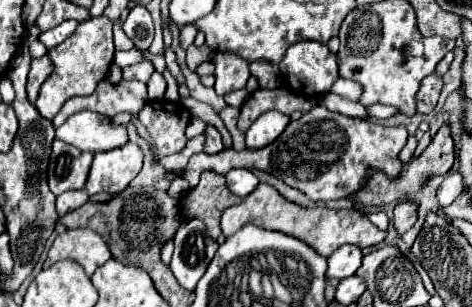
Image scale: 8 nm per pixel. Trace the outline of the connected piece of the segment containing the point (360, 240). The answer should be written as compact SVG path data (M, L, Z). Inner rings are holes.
M258 184L254 192L250 192L238 206L224 210L224 214L220 218L220 228L226 238L232 236L234 232L238 232L246 224L256 224L266 230L278 230L278 232L290 234L290 236L302 240L304 244L308 244L310 248L314 248L324 258L328 258L336 248L340 248L344 244L354 244L358 248L366 248L366 246L378 246L386 238L386 232L378 230L372 222L368 222L364 212L360 212L356 208L354 210L338 210L338 214L336 214L336 210L322 208L322 206L302 208L298 204L284 200L268 184Z

